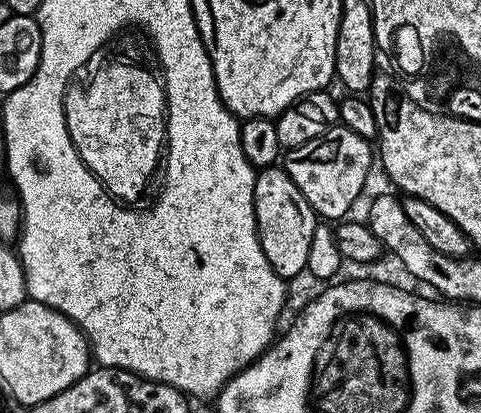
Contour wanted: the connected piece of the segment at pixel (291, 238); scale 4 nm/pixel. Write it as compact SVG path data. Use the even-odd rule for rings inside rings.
M281 166L262 169L256 175L253 202L255 228L259 231L261 250L265 250L265 258L269 258L269 266L273 266L275 273L284 282L288 282L295 274L307 270L309 245L317 223L316 214L309 206L305 194L297 190L297 186Z

